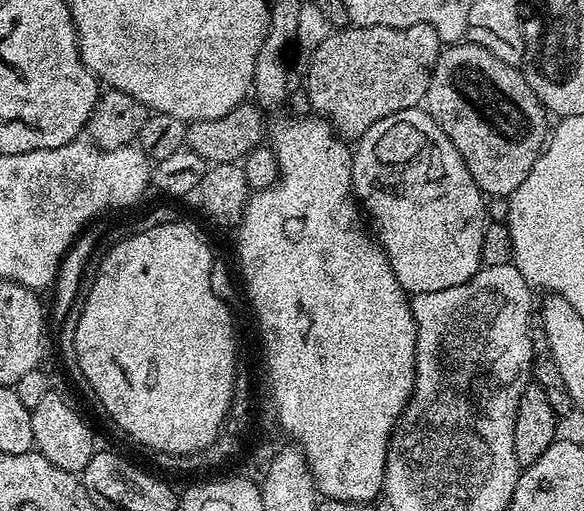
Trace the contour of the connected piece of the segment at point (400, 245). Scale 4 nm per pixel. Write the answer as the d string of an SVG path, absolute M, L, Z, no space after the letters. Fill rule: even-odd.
M423 107L398 110L398 114L390 114L374 122L374 126L370 126L370 130L366 130L366 134L355 141L352 153L352 191L363 211L372 215L378 243L394 270L394 278L398 278L405 292L415 294L450 290L450 286L462 286L462 282L480 271L486 197L474 178L470 178L466 162L462 162L450 138L442 134L440 127Z

